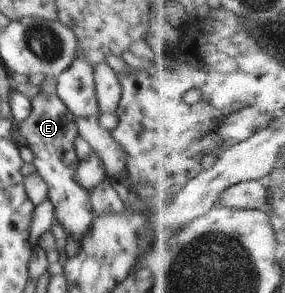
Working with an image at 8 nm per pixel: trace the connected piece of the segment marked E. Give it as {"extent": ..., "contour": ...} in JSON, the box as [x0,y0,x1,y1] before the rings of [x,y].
{"extent":[19,93,94,243],"contour":[[[39,93],[30,100],[32,104],[29,117],[19,126],[19,132],[27,140],[33,152],[32,163],[43,180],[48,184],[48,199],[53,203],[57,222],[69,237],[78,243],[92,227],[94,212],[91,208],[90,194],[75,182],[74,174],[80,161],[75,153],[75,137],[78,126],[71,111],[63,104],[57,94]]]}

